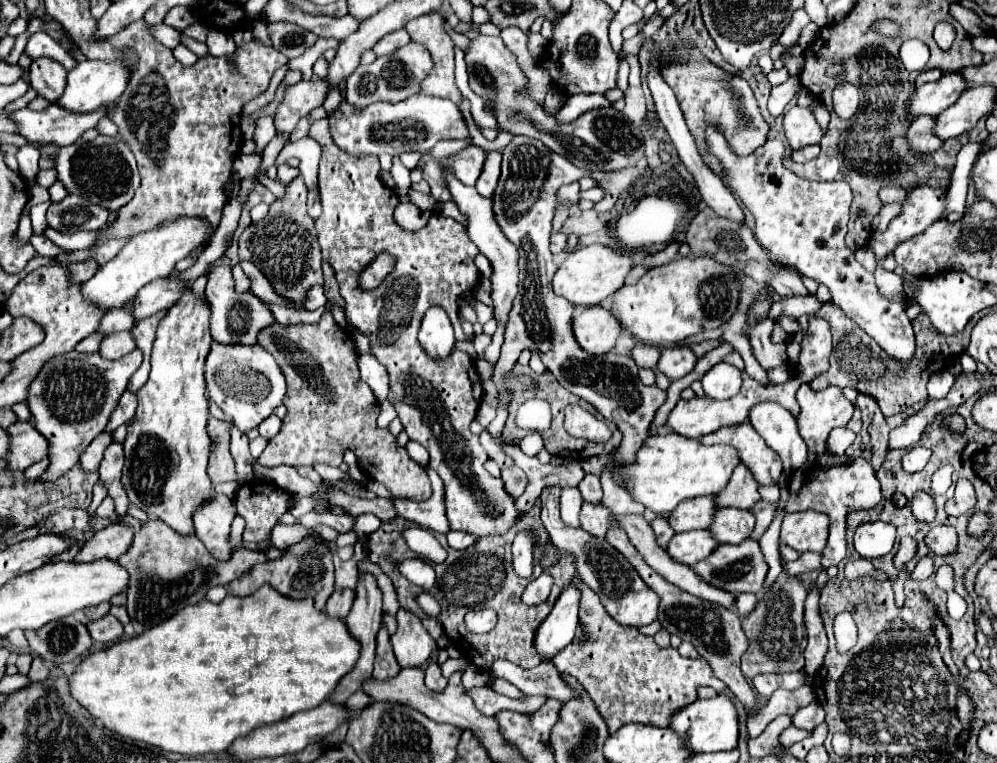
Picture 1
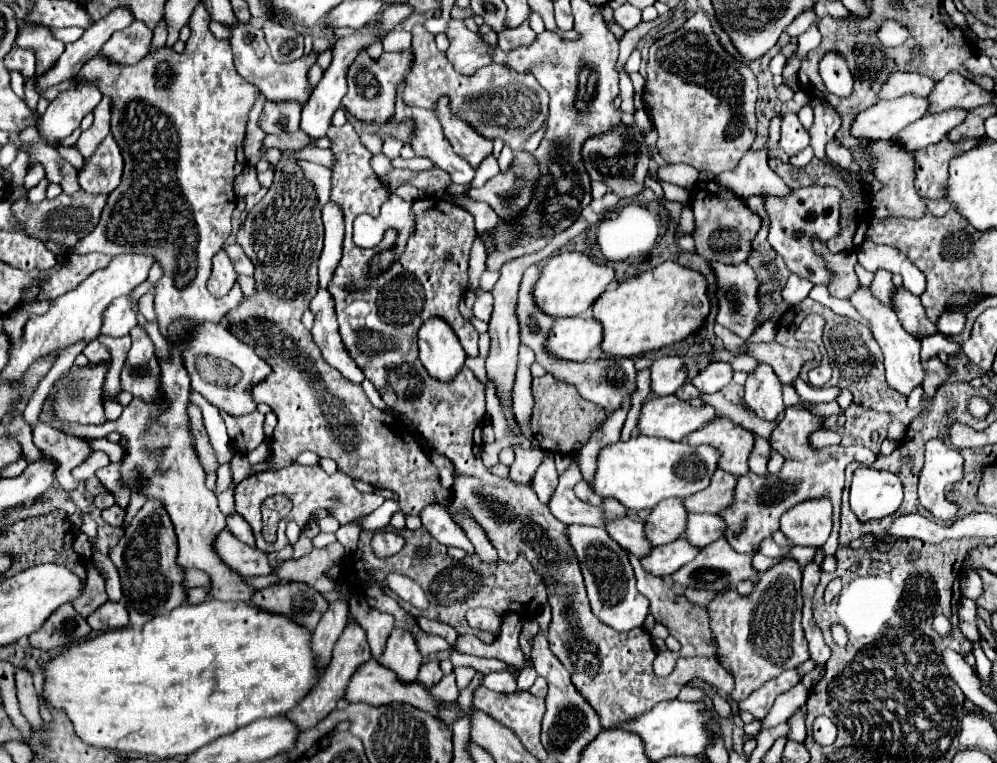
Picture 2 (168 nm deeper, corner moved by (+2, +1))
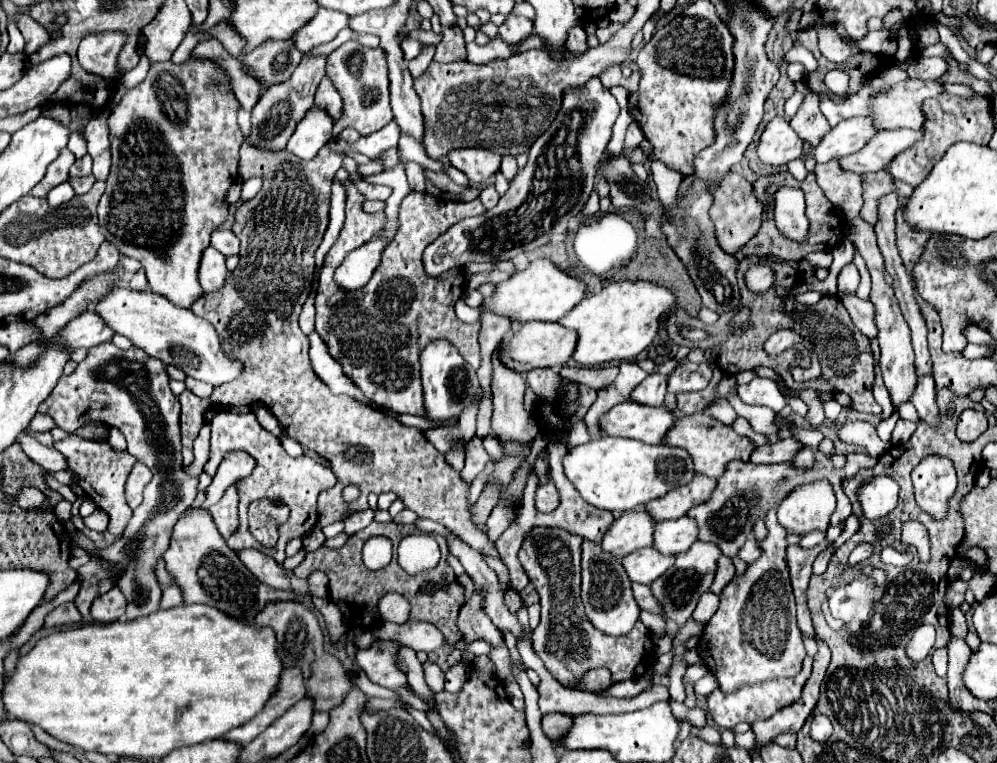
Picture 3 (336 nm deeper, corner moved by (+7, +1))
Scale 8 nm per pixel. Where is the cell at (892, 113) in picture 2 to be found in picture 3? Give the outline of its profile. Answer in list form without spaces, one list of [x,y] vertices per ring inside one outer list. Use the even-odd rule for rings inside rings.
[[[856,116],[842,120],[836,128],[832,128],[822,142],[812,148],[812,154],[816,162],[828,162],[832,158],[842,158],[848,154],[858,152],[872,140],[880,128],[874,124],[874,118],[870,116]]]

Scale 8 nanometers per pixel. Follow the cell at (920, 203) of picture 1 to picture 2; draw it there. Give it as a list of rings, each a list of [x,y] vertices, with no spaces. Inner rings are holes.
[[[947,136],[945,140],[931,144],[929,148],[921,148],[913,154],[915,158],[915,188],[921,196],[941,200],[945,182],[947,182],[947,164],[953,156],[959,156],[973,146],[977,146],[981,140],[979,138],[969,138],[969,140],[959,140],[959,142],[949,142]]]

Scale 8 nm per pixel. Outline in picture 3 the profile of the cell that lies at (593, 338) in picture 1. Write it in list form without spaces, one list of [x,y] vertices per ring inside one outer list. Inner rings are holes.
[[[526,322],[516,336],[502,342],[500,360],[508,368],[512,368],[520,374],[526,374],[532,368],[564,366],[564,364],[568,364],[568,360],[572,358],[572,354],[576,350],[576,340],[578,340],[576,332],[560,326],[558,322]]]

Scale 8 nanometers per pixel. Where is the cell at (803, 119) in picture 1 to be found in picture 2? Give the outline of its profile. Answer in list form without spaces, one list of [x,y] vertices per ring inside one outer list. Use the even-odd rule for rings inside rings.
[[[785,114],[781,118],[781,140],[779,146],[785,150],[787,156],[795,156],[799,150],[809,146],[809,134],[799,122],[797,114]]]

